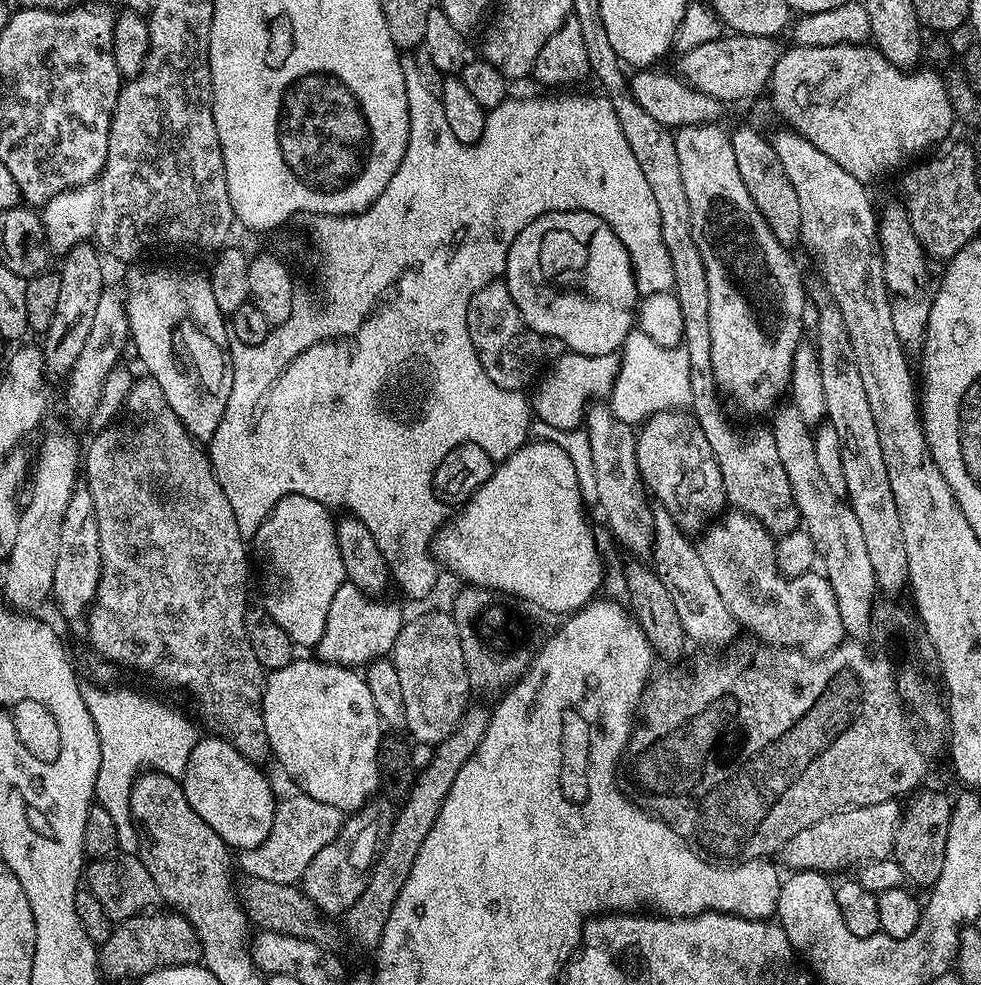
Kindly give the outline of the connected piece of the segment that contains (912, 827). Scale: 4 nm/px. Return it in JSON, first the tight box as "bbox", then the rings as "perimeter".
{"bbox":[892,791,953,890],"perimeter":[[[917,791],[911,797],[913,800],[909,802],[908,808],[906,804],[903,809],[900,824],[896,828],[892,856],[898,862],[898,866],[902,866],[904,879],[909,885],[917,884],[918,887],[928,890],[938,882],[942,871],[953,801],[944,792],[924,791]]]}

